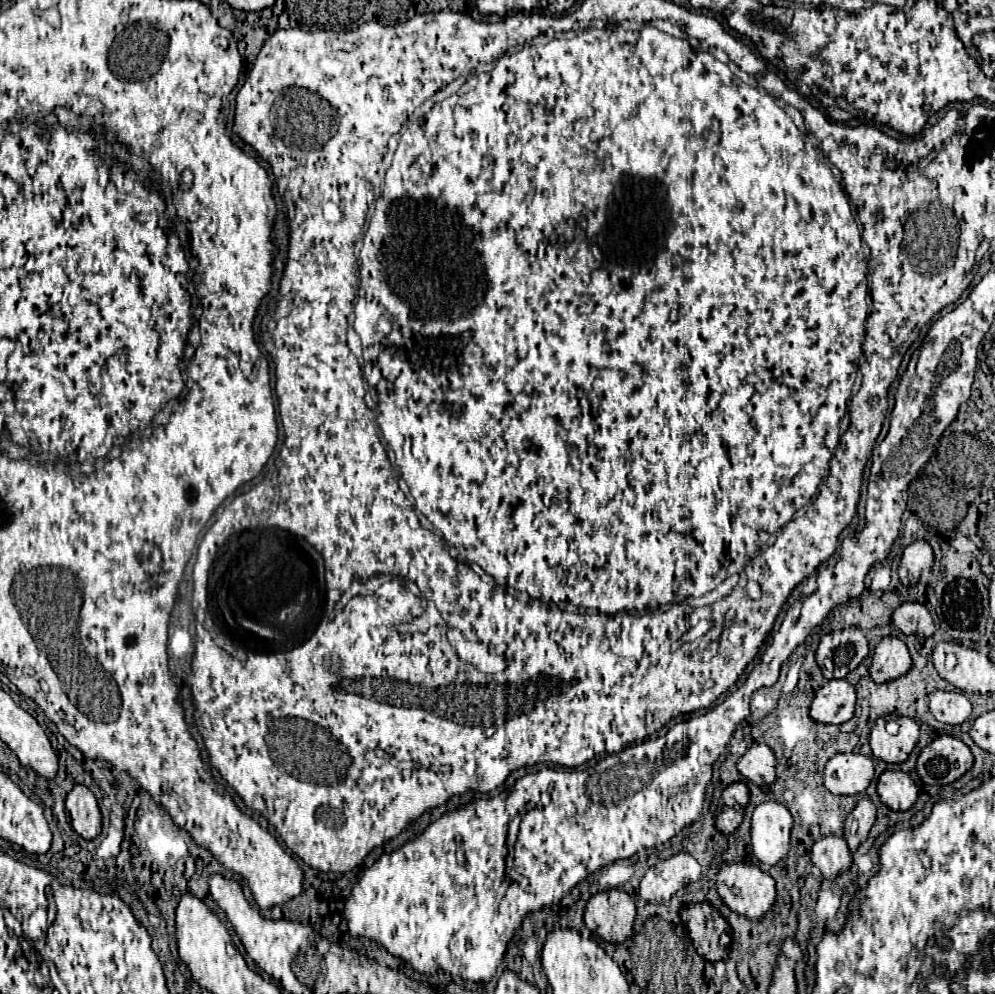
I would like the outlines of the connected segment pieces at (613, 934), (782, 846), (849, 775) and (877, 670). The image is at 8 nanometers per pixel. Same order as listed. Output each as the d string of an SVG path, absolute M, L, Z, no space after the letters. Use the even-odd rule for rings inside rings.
M623 890L595 894L585 906L587 928L609 944L625 942L633 932L635 902Z
M763 802L755 808L751 818L751 846L755 858L767 866L775 866L789 852L789 834L793 830L793 816L775 802Z
M837 754L825 766L825 788L839 796L855 796L867 790L875 774L871 758L861 754Z
M887 636L875 648L875 656L873 656L873 664L869 672L875 682L883 684L899 676L905 676L911 670L911 664L913 660L905 642L895 636Z

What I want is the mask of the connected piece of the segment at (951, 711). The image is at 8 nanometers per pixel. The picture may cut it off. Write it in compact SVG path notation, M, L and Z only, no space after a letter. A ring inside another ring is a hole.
M933 692L929 702L931 714L943 724L963 724L971 716L971 702L963 692Z

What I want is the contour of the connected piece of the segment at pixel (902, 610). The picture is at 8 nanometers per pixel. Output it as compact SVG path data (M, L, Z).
M905 602L893 612L893 624L903 634L915 634L921 638L929 638L935 632L935 624L931 612L919 602Z

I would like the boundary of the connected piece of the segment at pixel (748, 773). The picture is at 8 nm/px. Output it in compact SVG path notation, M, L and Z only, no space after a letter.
M755 744L749 748L737 764L737 770L753 784L767 788L775 782L775 754L767 744Z

